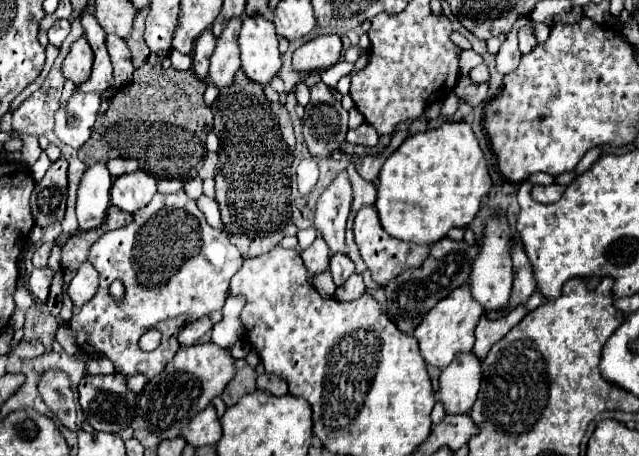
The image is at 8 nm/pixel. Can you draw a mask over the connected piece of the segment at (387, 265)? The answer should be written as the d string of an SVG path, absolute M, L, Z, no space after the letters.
M366 206L366 208L358 210L358 214L354 218L354 242L360 250L362 260L366 262L368 270L372 272L372 278L382 286L386 284L386 280L392 280L406 268L414 268L418 264L422 264L422 260L426 260L426 252L430 250L428 246L422 248L420 244L406 244L404 240L394 240L392 236L386 236L386 232L382 232L374 206Z

